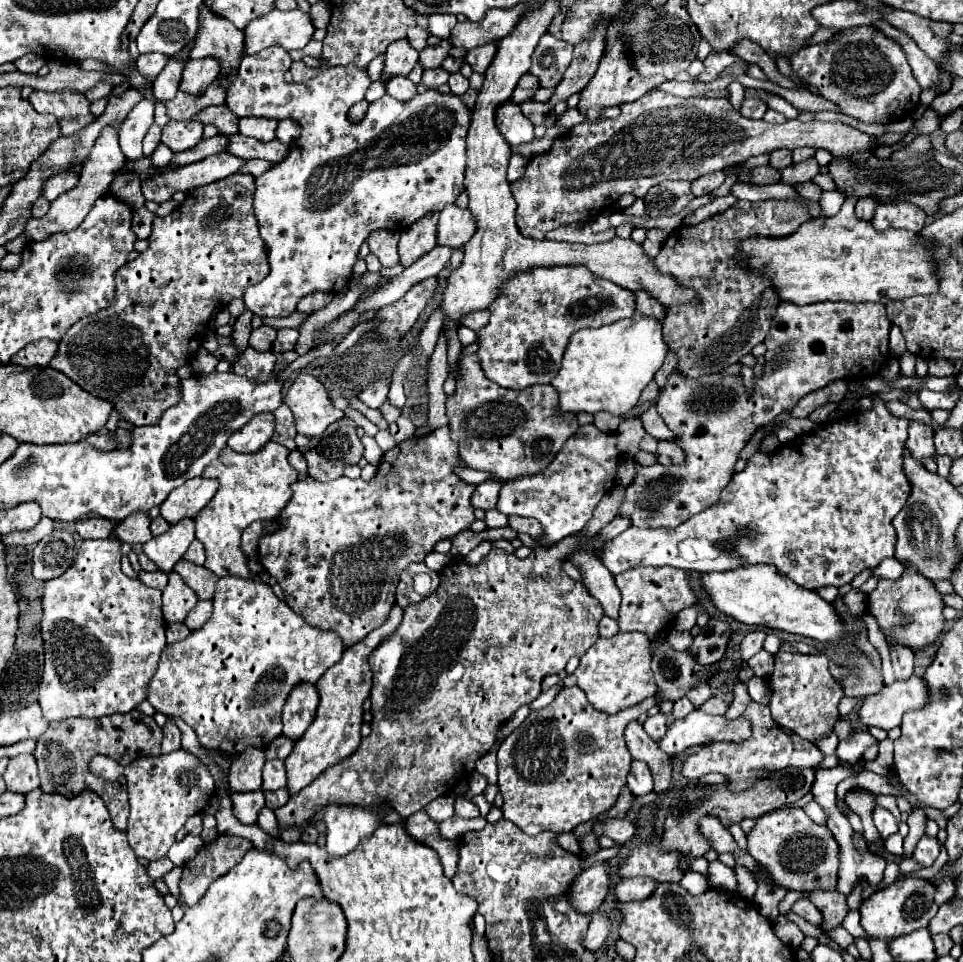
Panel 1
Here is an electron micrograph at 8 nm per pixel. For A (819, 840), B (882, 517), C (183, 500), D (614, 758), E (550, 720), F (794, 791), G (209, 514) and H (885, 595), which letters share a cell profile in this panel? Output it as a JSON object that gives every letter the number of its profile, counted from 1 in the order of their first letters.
{"A":1,"B":2,"C":3,"D":4,"E":4,"F":5,"G":6,"H":7}

